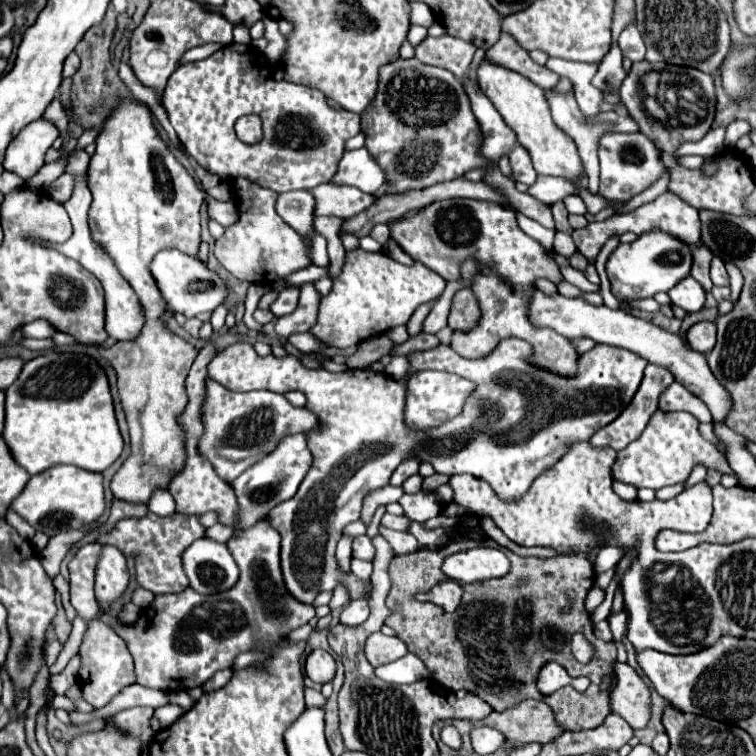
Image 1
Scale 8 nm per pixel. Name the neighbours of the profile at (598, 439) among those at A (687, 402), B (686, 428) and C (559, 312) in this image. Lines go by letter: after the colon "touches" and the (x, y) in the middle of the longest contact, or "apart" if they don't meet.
A: touches (662, 394)
B: touches (642, 430)
C: touches (664, 367)

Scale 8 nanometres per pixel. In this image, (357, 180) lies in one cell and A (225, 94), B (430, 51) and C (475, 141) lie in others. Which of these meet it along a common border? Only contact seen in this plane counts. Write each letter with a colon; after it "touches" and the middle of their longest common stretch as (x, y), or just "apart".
A: touches (337, 167)
B: apart
C: touches (376, 161)

